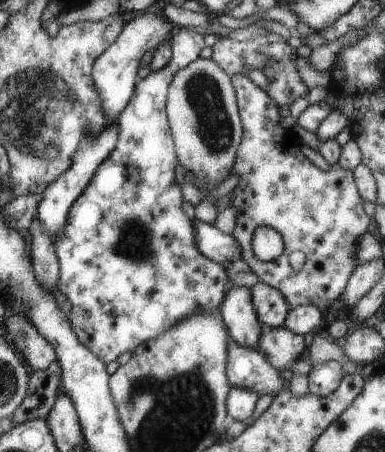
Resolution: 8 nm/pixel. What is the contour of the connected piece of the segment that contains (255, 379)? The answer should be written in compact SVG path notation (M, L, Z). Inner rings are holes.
M229 336L227 340L227 379L239 388L263 394L279 394L285 389L284 373L277 371L255 348L247 348Z

